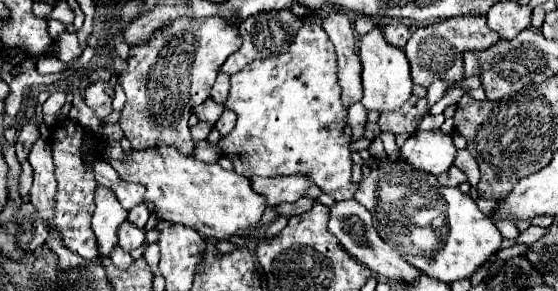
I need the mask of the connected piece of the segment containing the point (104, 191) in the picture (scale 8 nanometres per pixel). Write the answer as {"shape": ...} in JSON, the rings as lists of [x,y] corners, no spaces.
{"shape":[[[96,184],[94,202],[96,202],[96,210],[92,216],[92,230],[98,238],[98,250],[110,256],[112,246],[118,244],[116,226],[120,226],[126,220],[128,210],[124,210],[118,198],[114,196],[114,192],[102,184]]]}

